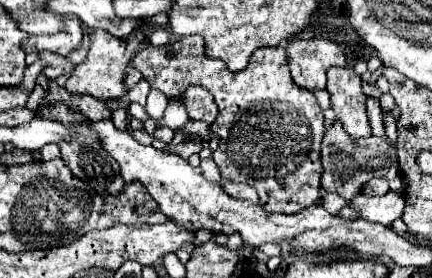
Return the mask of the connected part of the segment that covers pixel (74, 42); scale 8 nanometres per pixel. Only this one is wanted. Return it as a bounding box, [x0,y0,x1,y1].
[29,17,83,55]

